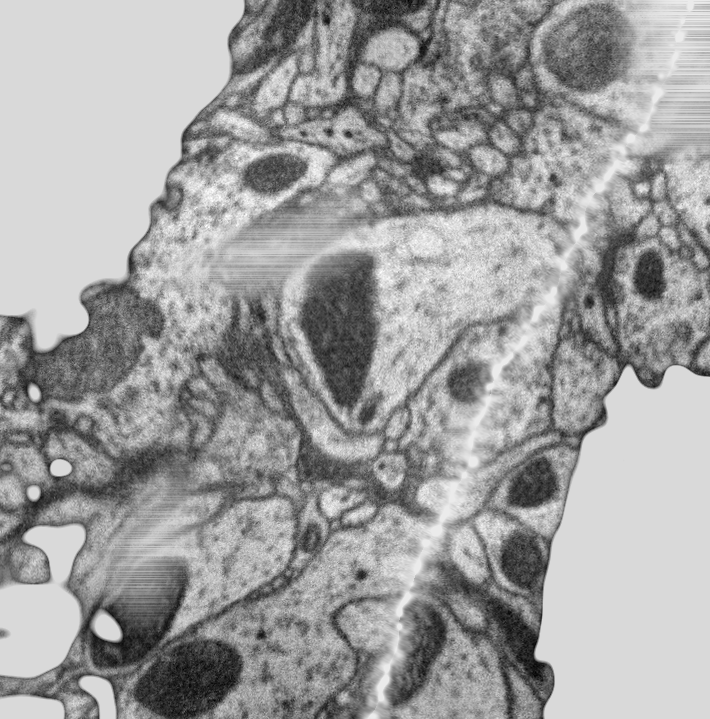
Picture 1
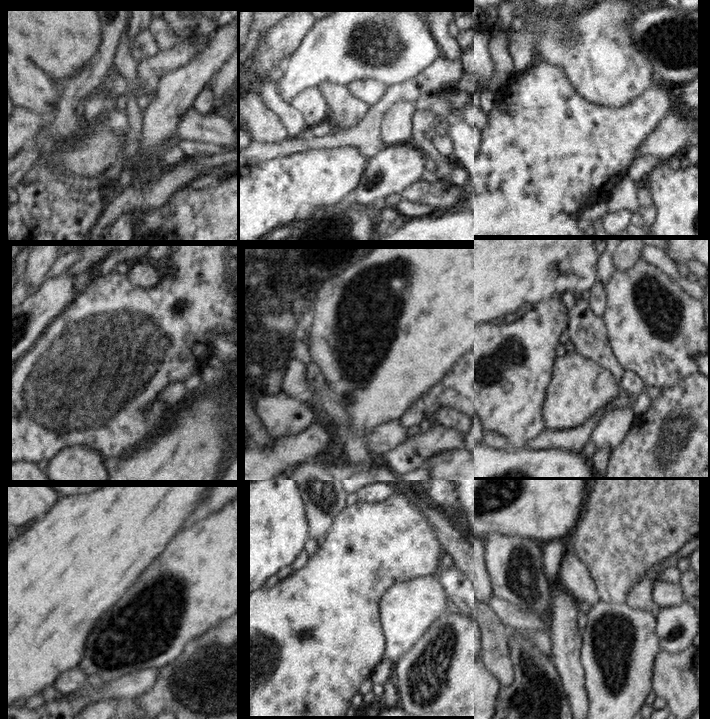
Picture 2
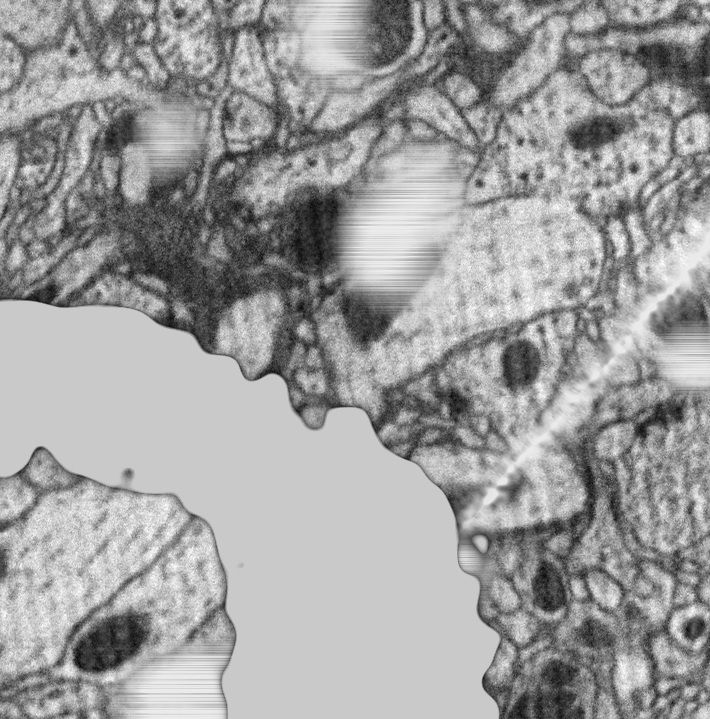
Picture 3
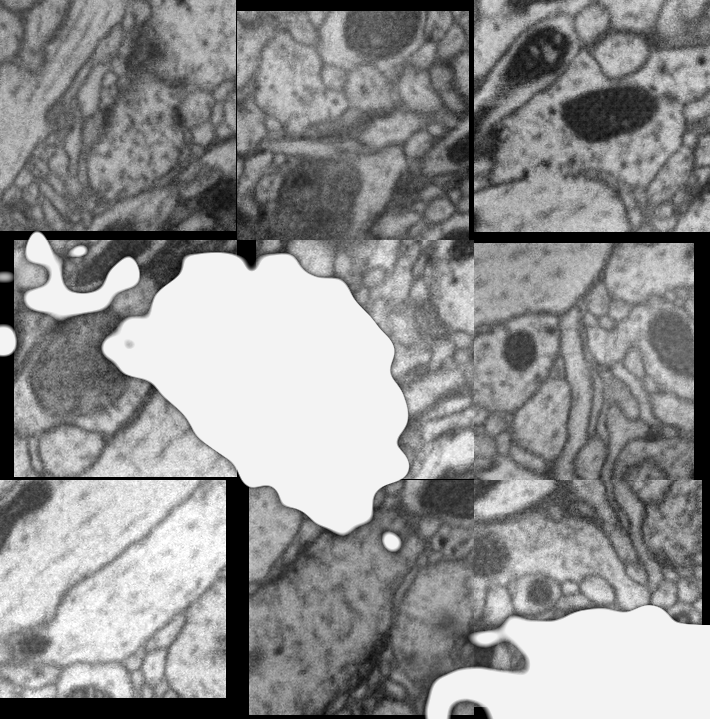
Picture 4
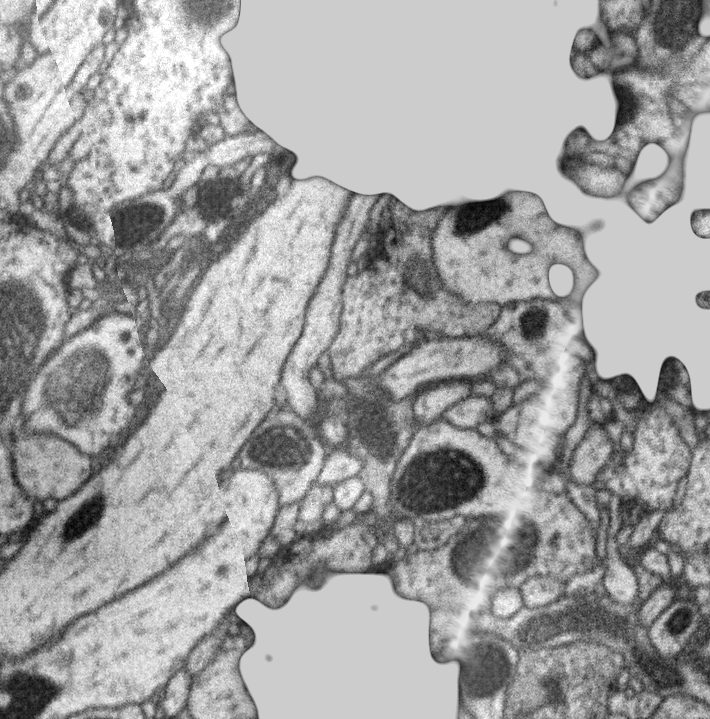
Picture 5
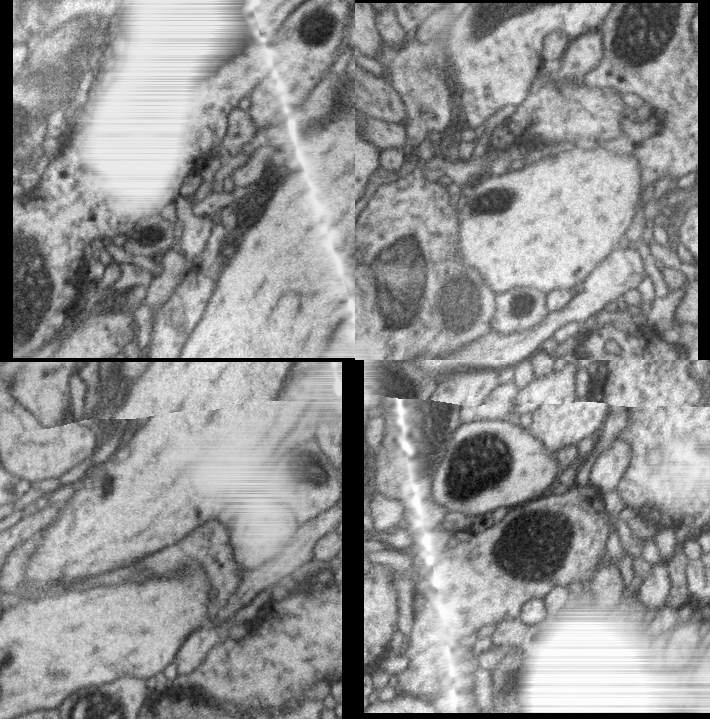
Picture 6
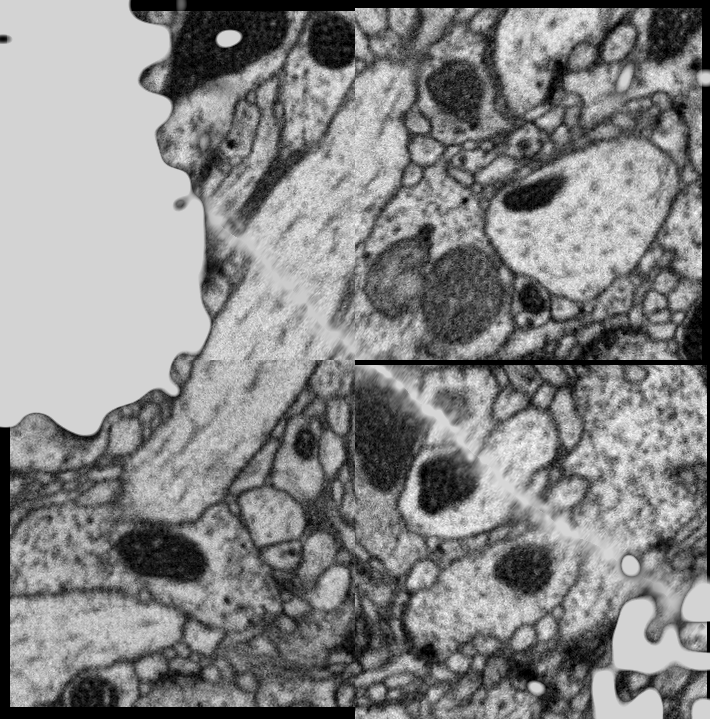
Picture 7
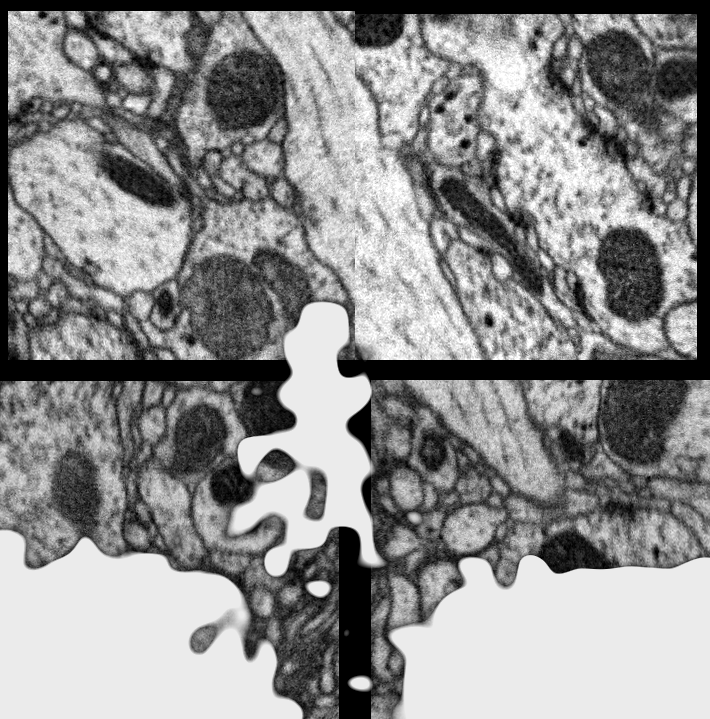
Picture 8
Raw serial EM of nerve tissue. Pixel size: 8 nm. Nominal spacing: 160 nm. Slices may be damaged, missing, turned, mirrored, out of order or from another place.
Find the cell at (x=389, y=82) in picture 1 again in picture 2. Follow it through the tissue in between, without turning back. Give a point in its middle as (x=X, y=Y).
(x=397, y=124)

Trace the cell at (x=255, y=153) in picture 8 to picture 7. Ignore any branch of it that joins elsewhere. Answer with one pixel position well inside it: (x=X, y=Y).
(x=426, y=152)

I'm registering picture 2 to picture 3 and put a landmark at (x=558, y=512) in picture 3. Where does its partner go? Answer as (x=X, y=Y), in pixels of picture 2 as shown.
(x=542, y=518)

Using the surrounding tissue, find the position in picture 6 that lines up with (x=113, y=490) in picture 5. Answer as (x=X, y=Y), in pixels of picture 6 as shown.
(x=112, y=474)

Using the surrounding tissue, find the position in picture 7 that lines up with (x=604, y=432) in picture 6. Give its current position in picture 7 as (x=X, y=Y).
(x=566, y=457)

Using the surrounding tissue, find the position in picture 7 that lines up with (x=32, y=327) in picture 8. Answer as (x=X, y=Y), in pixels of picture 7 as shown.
(x=682, y=331)

